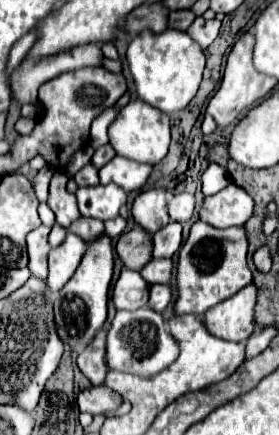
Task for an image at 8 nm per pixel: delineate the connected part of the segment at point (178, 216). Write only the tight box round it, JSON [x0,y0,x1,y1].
[168,194,194,222]

